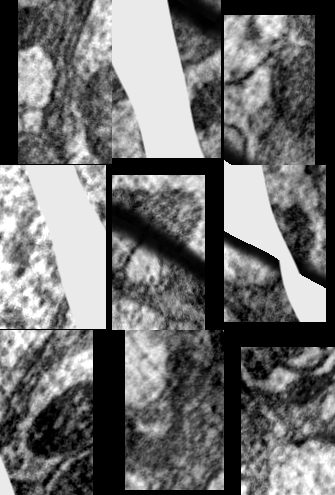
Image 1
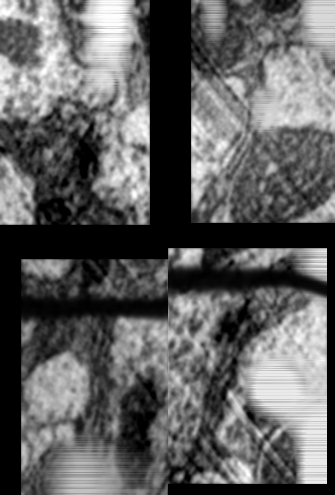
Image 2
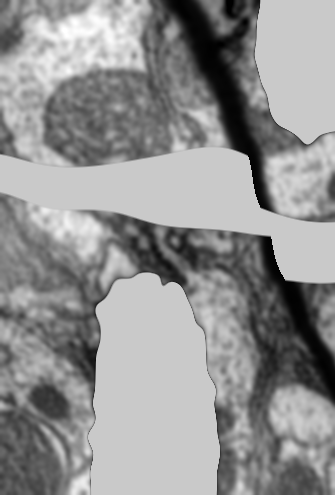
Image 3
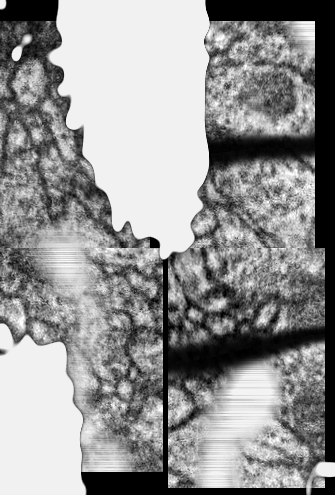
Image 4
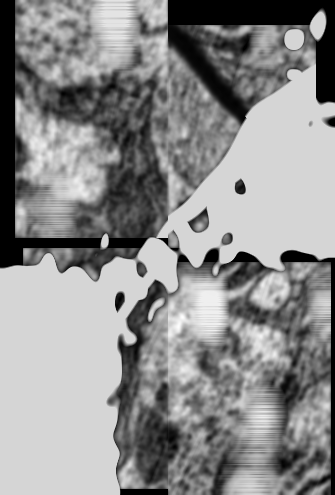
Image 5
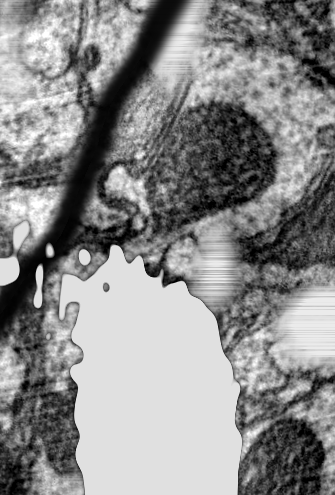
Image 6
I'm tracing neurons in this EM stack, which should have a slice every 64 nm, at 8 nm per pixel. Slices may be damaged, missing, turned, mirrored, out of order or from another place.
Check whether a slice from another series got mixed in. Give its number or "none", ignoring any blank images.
4

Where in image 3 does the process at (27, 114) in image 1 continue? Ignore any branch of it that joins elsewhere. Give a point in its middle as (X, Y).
(289, 452)

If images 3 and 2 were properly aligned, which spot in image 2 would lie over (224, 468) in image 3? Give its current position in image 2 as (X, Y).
(131, 453)

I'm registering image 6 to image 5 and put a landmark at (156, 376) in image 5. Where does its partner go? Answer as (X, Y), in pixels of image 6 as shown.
(57, 370)

